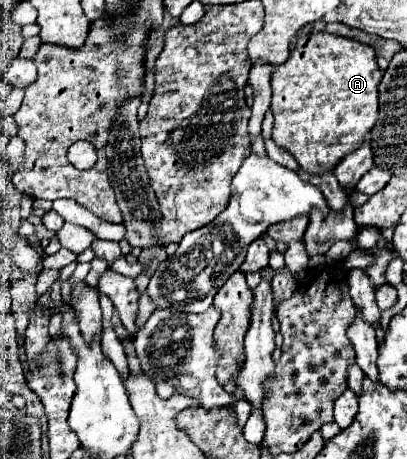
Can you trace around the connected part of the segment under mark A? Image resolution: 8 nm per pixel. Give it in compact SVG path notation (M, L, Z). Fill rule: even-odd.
M328 32L300 34L290 58L276 66L272 72L272 114L274 134L272 140L288 150L300 168L308 174L322 174L332 170L348 152L356 150L370 134L378 118L378 84L382 70L376 64L376 52L372 46L342 38Z

